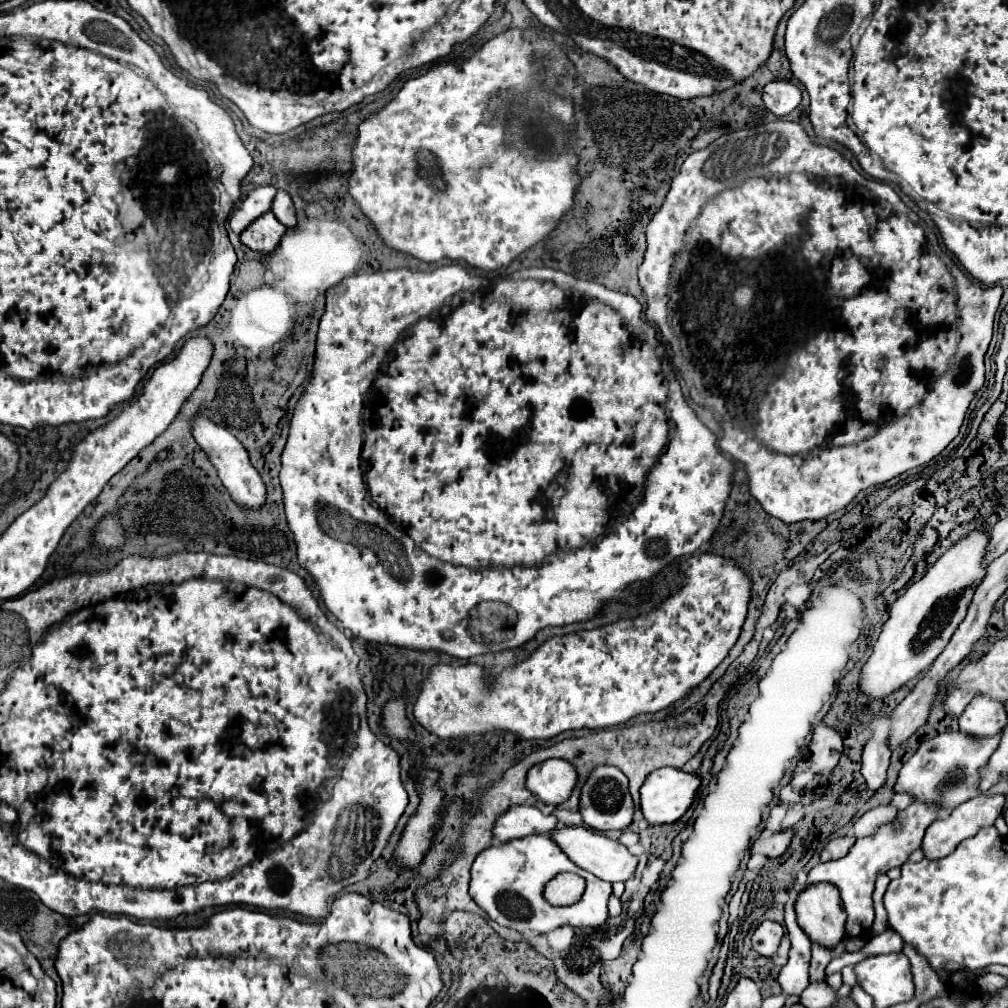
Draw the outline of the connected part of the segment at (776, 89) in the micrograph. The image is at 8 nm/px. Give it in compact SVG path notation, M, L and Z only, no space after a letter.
M788 79L770 81L762 89L762 101L776 117L784 117L792 109L796 109L800 103L800 95L800 89Z

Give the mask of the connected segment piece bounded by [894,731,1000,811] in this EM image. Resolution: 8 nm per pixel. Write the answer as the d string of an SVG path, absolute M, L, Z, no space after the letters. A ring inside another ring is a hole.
M948 731L948 733L942 733L942 735L936 735L934 739L922 743L918 747L918 751L904 763L904 767L900 769L900 775L898 775L898 781L894 785L894 791L908 791L912 793L914 797L920 797L924 801L936 801L942 805L944 811L952 811L956 805L980 795L976 791L978 787L978 769L990 759L990 755L994 753L996 749L996 743L1000 741L1000 733L994 735L992 739L972 739L960 731Z

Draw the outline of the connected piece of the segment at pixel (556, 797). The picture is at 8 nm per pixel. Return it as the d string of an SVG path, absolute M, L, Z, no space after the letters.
M548 759L534 765L526 775L526 789L530 789L542 803L564 803L576 785L576 771L564 759Z

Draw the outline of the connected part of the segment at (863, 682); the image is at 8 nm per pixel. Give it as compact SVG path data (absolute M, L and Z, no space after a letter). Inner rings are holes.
M974 529L974 531L966 533L946 553L940 555L940 559L926 571L926 575L922 579L912 583L906 589L906 593L894 601L894 605L890 609L890 617L884 623L878 641L874 643L874 651L868 659L868 663L862 669L862 675L860 675L860 691L862 693L870 695L872 699L890 695L892 691L900 689L904 683L914 679L918 673L928 669L934 663L934 659L944 651L950 637L954 635L954 631L966 617L968 605L972 603L972 597L974 597L978 585L986 577L986 567L982 565L982 561L984 561L984 551L988 547L988 539L990 539L990 531Z

